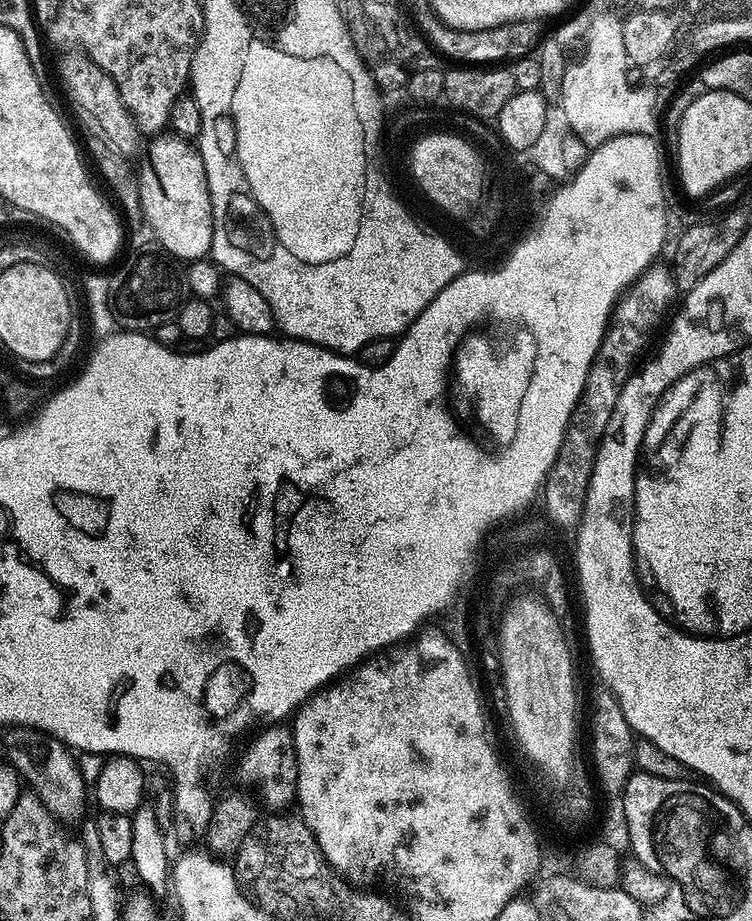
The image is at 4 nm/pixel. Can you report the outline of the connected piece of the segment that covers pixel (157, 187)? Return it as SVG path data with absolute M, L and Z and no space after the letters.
M160 134L153 140L156 141L146 148L148 177L142 180L146 189L142 200L147 225L153 230L155 243L177 260L203 260L212 251L214 226L206 170L197 145L175 134Z

